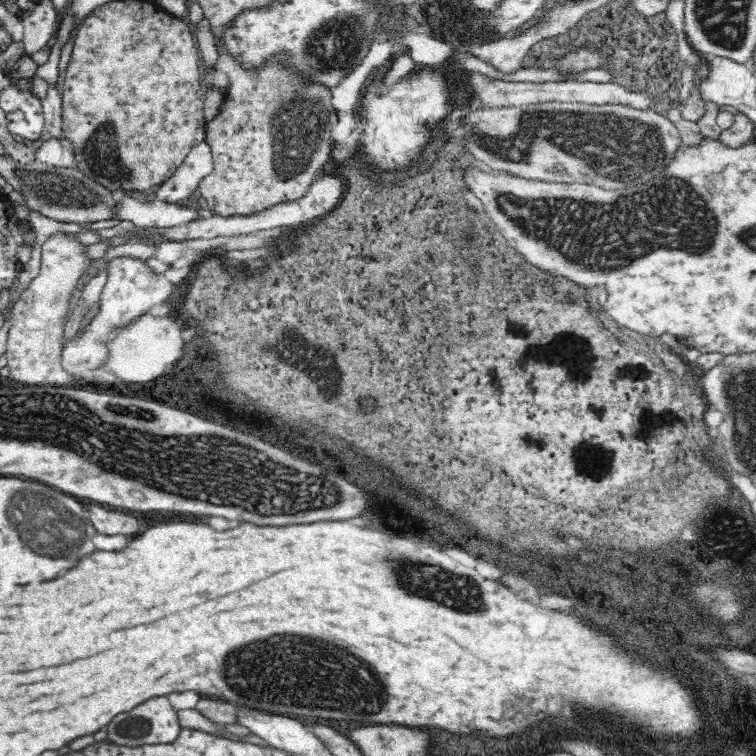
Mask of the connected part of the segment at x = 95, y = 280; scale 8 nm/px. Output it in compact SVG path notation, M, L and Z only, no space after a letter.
M102 266L95 276L88 279L88 283L81 294L77 306L71 311L71 315L68 317L68 324L64 328L64 342L66 338L72 338L76 332L78 332L79 324L84 315L94 306L94 304L100 301L100 295L102 289L107 283L108 271Z

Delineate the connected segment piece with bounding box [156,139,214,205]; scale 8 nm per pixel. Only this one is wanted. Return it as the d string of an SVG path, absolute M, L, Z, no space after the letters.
M205 139L190 149L174 176L157 190L156 198L166 204L185 205L213 168L212 145Z

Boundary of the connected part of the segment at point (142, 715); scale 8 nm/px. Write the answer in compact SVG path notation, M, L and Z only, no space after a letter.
M155 696L139 704L136 708L130 710L130 712L126 712L126 724L124 724L122 718L112 720L106 726L106 740L110 744L129 748L142 746L143 744L171 743L178 736L181 729L176 713L166 696Z

